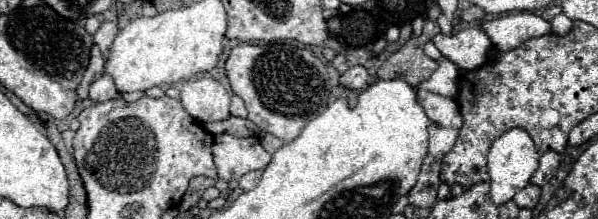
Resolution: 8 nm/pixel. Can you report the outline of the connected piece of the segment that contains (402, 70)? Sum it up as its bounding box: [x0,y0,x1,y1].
[370,20,440,92]

